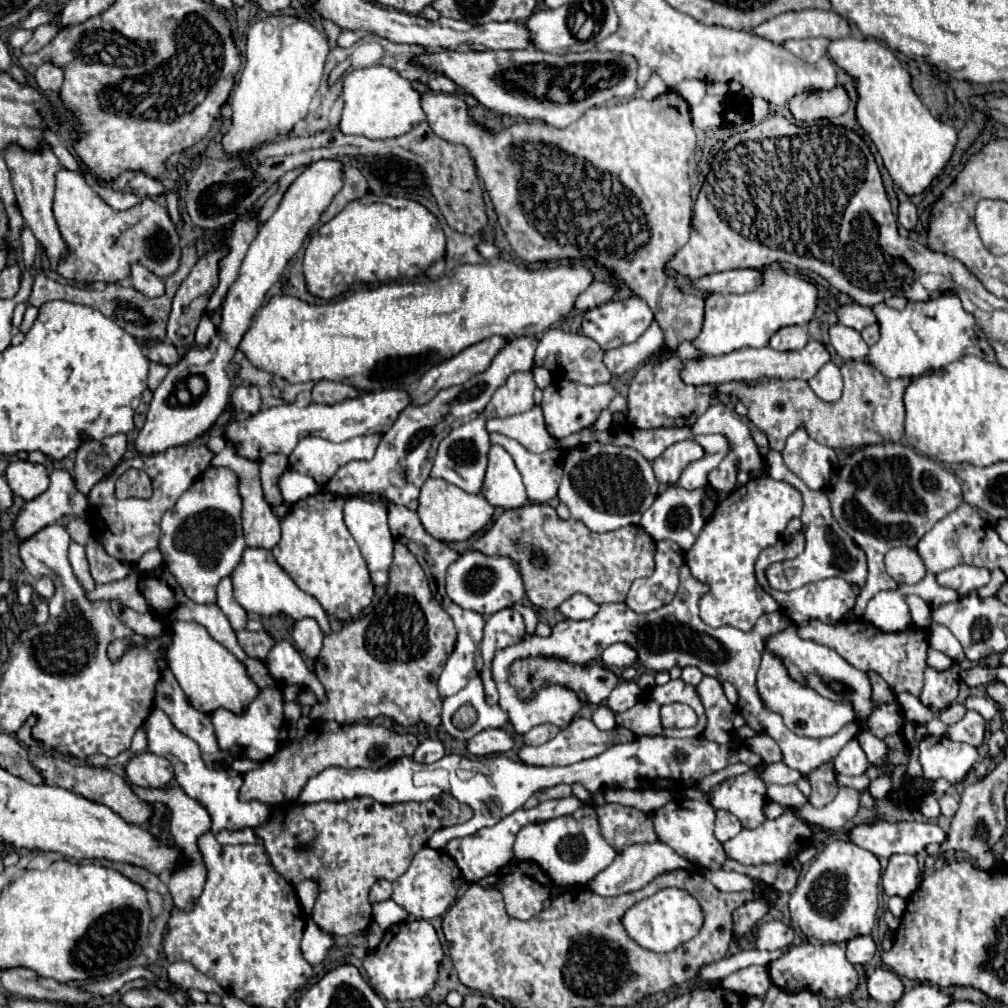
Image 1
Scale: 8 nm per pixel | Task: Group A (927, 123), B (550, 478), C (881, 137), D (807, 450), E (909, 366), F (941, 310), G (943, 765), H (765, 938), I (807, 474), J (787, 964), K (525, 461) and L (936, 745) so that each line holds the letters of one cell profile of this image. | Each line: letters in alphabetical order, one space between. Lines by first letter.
A C
B K
D I
E F
G L
H
J

